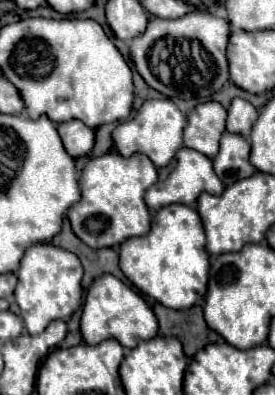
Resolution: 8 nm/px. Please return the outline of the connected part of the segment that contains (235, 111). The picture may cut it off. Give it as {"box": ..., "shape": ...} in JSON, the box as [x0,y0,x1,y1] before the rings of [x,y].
{"box":[227,98,257,138],"shape":[[[235,98],[229,106],[229,116],[227,116],[227,130],[233,134],[241,134],[243,138],[249,138],[251,128],[257,120],[257,110],[253,104],[249,104],[243,98]]]}

